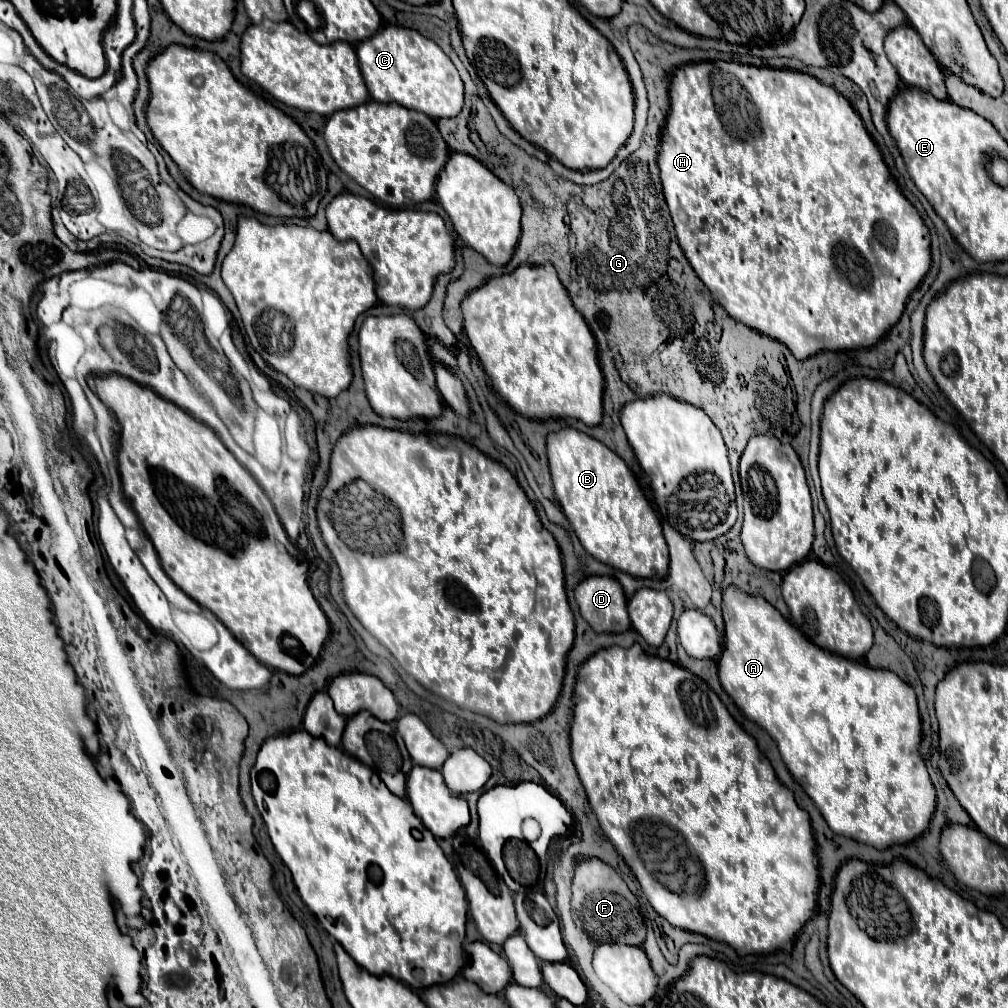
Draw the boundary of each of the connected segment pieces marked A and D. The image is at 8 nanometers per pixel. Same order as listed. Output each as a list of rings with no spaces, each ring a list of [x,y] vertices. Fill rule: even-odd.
[[[728,586],[722,600],[726,624],[724,650],[718,660],[722,688],[748,720],[776,740],[786,768],[814,800],[828,826],[836,834],[880,850],[922,836],[936,806],[936,792],[918,752],[922,730],[914,690],[894,672],[874,670],[814,646],[762,596]]]
[[[588,576],[574,588],[582,618],[594,632],[626,632],[630,618],[622,586],[610,576]]]

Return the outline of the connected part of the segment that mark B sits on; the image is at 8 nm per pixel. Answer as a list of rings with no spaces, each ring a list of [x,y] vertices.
[[[574,428],[548,434],[546,454],[556,500],[586,552],[634,578],[666,578],[668,546],[660,522],[624,460]]]

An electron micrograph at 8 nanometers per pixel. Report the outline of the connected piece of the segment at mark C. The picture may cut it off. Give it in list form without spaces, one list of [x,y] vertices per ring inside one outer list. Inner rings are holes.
[[[390,24],[382,26],[372,38],[356,46],[356,54],[364,82],[374,100],[398,102],[406,108],[424,112],[434,120],[460,114],[464,104],[464,84],[460,74],[442,48],[420,32]]]

